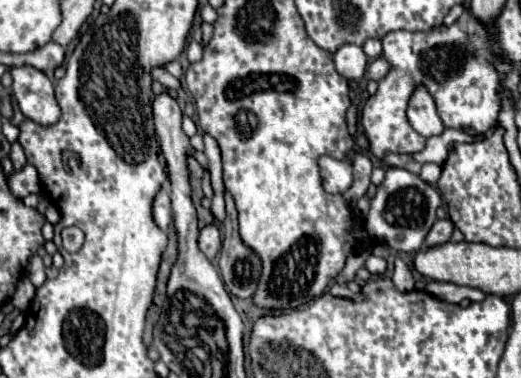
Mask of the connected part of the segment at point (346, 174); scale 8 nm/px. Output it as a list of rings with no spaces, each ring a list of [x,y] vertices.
[[[320,157],[318,165],[322,175],[322,185],[328,193],[344,193],[352,187],[354,177],[352,177],[352,165],[348,161]]]

